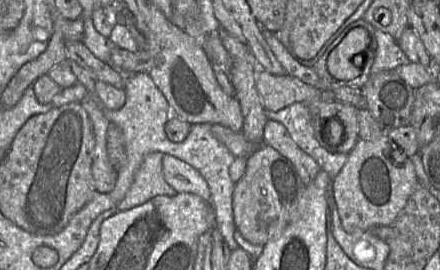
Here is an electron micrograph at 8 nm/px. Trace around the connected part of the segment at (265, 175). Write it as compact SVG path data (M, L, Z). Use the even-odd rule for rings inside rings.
M267 145L256 147L247 157L245 174L233 191L236 230L251 244L265 246L286 227L304 189L305 185L287 158Z

